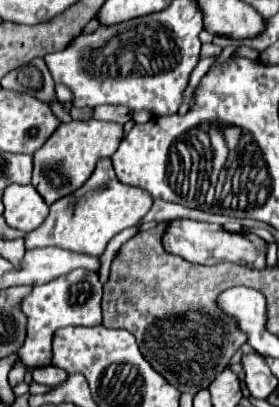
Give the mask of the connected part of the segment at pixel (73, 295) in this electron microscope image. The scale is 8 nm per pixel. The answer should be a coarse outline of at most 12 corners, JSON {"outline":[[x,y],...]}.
{"outline":[[75,269],[21,301],[27,367],[51,365],[59,327],[101,323],[99,275]]}

